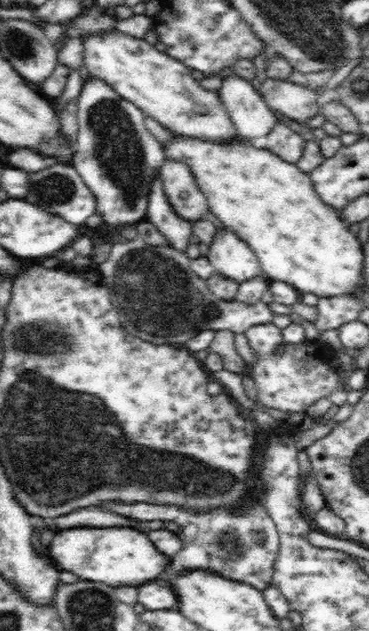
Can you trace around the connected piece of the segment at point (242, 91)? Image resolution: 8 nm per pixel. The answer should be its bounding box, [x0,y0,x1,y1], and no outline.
[218,75,279,140]

